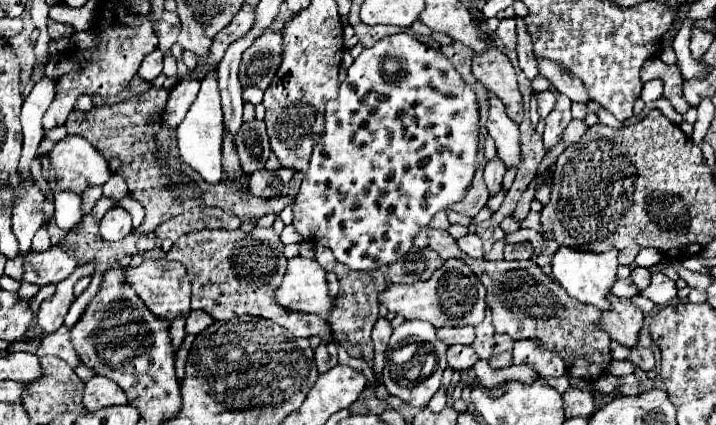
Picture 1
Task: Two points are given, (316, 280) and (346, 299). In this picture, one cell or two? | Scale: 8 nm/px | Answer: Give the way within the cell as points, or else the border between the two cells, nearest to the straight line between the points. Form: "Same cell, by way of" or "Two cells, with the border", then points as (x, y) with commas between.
Two cells, with the border (326, 321), (328, 320), (329, 314), (331, 314), (331, 310), (334, 304), (333, 299)

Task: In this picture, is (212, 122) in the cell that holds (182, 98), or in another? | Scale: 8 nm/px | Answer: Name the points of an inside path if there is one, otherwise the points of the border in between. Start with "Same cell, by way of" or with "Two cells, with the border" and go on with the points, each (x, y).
Two cells, with the border (177, 127), (190, 110), (192, 103), (196, 100), (201, 87), (201, 79)

